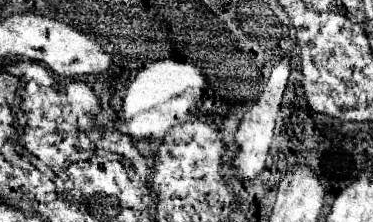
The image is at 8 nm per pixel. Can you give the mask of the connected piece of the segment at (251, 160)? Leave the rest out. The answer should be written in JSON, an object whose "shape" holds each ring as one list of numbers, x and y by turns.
{"shape":[[288,59,278,61,274,65,274,91,272,91,272,87,264,89,260,93,260,97,256,99,256,103,242,115,242,121,238,125,238,133,234,137,234,141,238,145,238,153,232,159,232,167,236,169,236,177,242,179,242,181,254,179,264,169,264,161,266,161,268,147,270,147,270,141,272,141,272,131,274,131,274,123,276,123,276,117,278,117,278,111,280,111,280,101,282,101,282,95,284,95,284,89,286,89,288,75,290,75,290,61]]}

